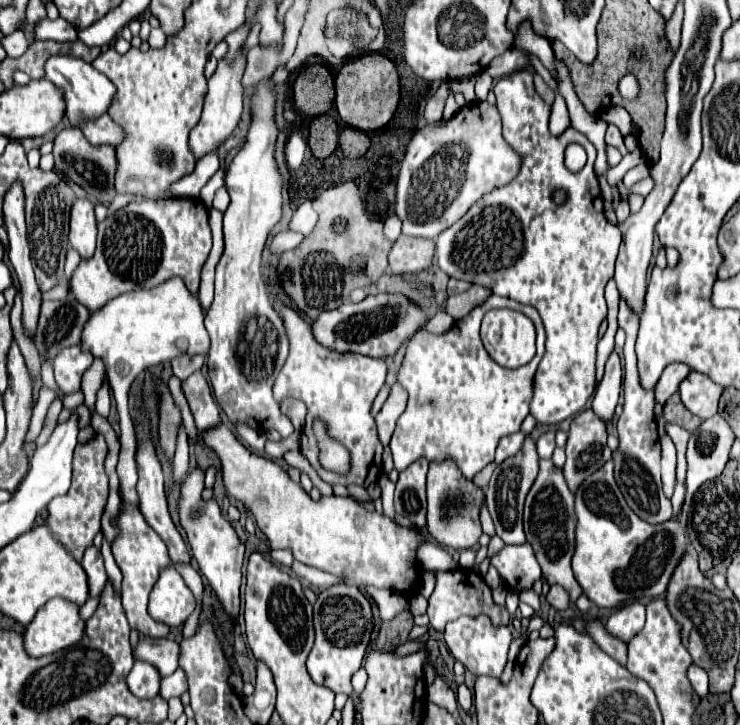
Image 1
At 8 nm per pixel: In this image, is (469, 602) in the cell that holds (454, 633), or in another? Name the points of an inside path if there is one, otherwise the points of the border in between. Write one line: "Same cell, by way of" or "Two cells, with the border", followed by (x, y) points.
Two cells, with the border (443, 633), (449, 622), (463, 616), (477, 617), (485, 615), (488, 616), (488, 619), (491, 619), (493, 626), (508, 626)

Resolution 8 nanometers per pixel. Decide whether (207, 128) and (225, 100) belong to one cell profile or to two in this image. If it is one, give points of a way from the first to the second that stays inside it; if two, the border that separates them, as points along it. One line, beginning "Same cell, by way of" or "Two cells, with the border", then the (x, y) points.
Same cell, by way of (216, 116)

